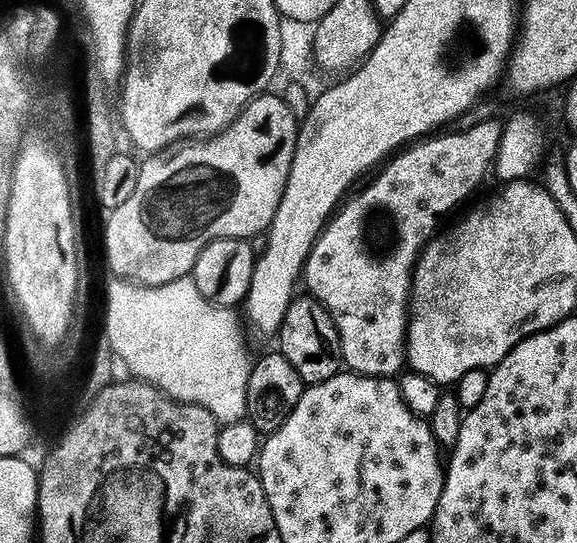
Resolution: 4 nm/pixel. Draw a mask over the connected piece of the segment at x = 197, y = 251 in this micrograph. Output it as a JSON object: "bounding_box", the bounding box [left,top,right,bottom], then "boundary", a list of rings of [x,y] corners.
{"bounding_box":[103,90,299,288],"boundary":[[[268,90],[262,96],[254,96],[234,122],[215,135],[180,143],[170,150],[148,155],[140,163],[137,186],[133,194],[129,194],[129,202],[110,209],[108,216],[111,217],[103,232],[107,264],[116,277],[156,288],[158,284],[184,279],[209,242],[221,238],[246,240],[255,238],[258,232],[259,235],[266,233],[273,214],[277,214],[299,137],[299,124],[293,110],[289,110],[282,95],[273,93]]]}

